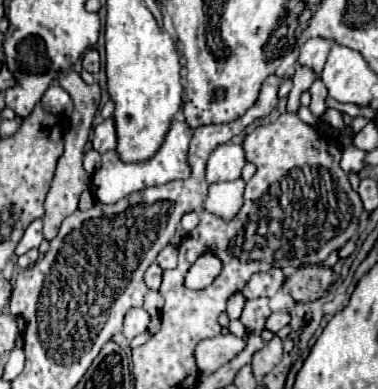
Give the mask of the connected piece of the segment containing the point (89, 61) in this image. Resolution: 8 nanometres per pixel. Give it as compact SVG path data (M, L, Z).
M95 48L87 50L87 54L83 56L83 70L93 72L93 74L97 74L97 72L99 72L99 54L97 54L97 50L95 50Z

